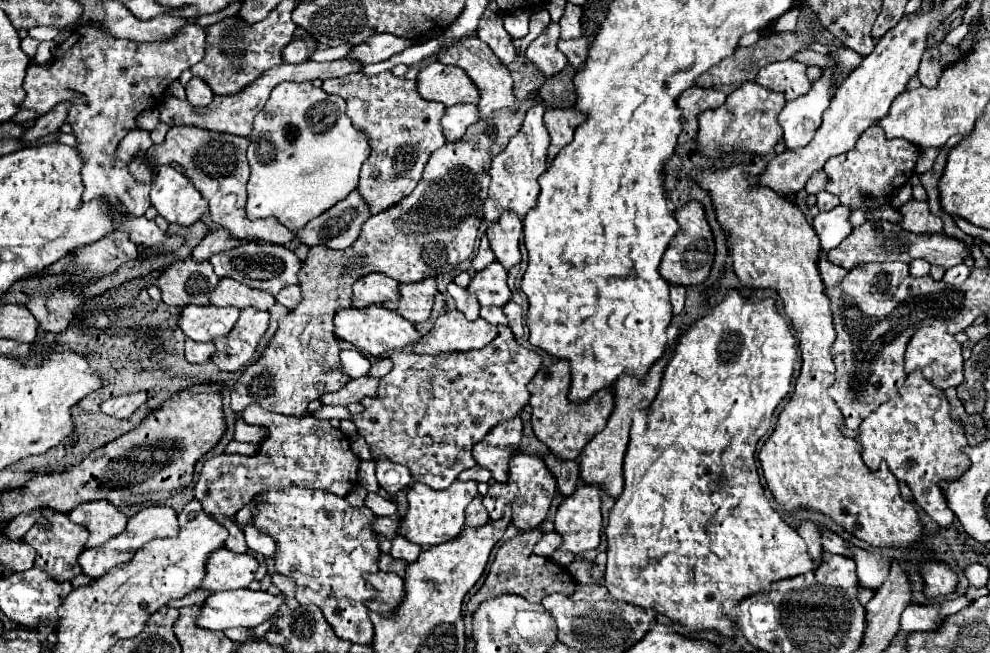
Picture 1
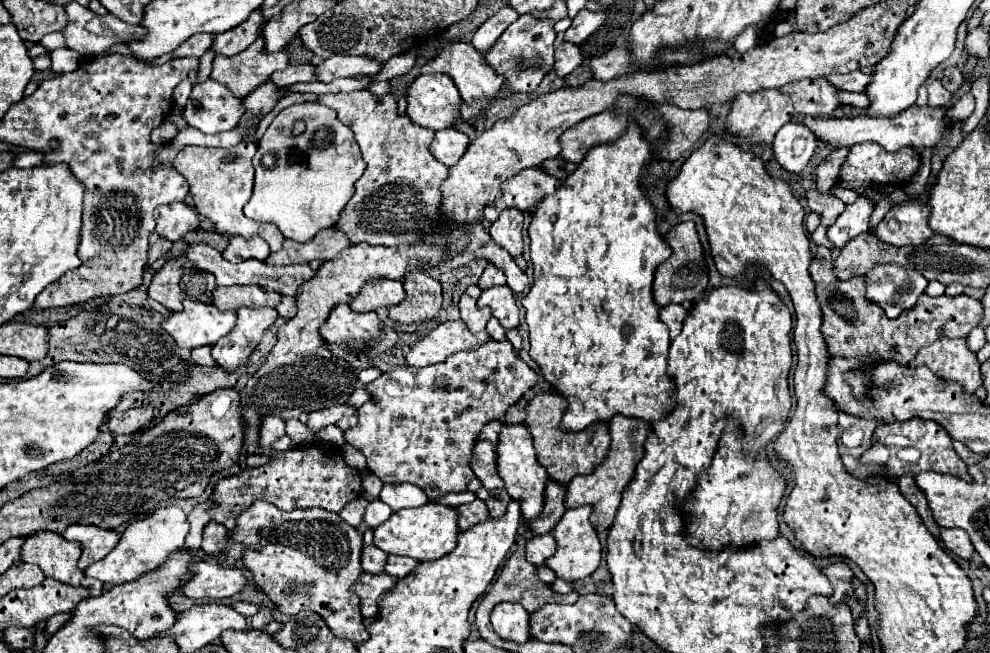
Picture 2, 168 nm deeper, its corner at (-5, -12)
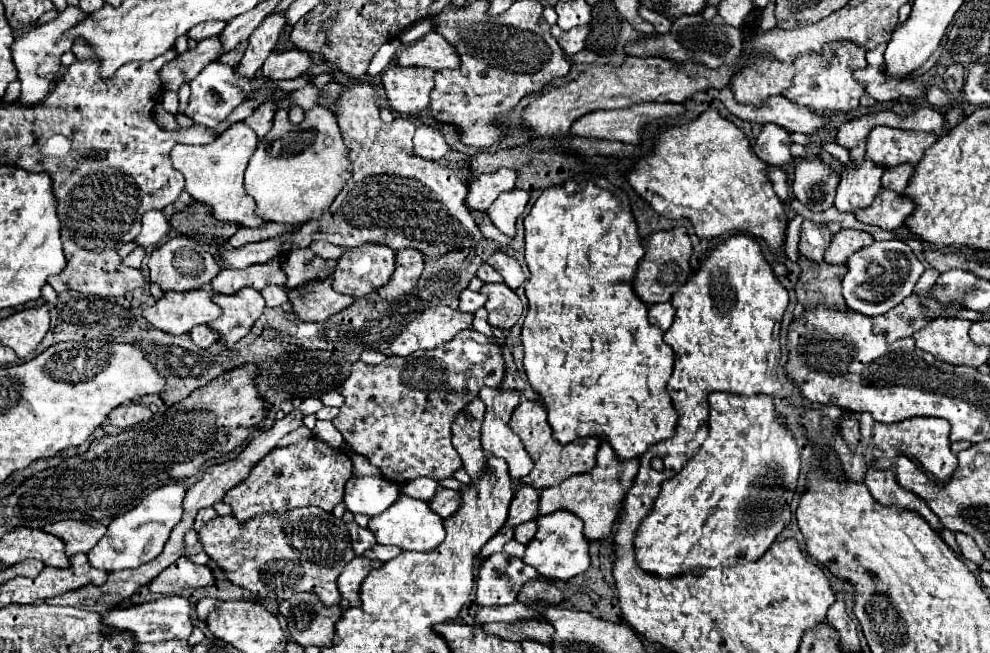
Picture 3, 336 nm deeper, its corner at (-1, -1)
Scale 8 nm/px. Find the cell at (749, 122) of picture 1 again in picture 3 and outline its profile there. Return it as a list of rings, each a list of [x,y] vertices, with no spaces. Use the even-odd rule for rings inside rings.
[[[754,58],[746,70],[740,70],[730,88],[736,102],[762,106],[770,96],[782,94],[792,82],[794,66],[782,66],[770,58]]]

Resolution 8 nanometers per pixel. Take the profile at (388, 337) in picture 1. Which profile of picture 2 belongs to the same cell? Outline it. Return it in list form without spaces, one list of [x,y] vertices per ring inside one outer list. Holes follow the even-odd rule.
[[[336,305],[320,327],[320,335],[328,343],[346,343],[348,339],[372,341],[380,335],[382,321],[374,311],[356,313],[348,305]]]

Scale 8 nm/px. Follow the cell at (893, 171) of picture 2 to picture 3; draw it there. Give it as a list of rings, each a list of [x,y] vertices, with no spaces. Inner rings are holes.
[[[876,126],[866,136],[866,158],[886,168],[902,162],[918,164],[924,156],[924,150],[928,150],[934,142],[934,134]]]

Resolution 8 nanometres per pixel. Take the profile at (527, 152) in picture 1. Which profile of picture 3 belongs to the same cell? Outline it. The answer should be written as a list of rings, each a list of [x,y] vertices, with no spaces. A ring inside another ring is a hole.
[[[500,168],[496,172],[480,174],[474,182],[470,182],[470,194],[466,196],[470,208],[486,212],[500,192],[510,192],[516,188],[516,178],[518,172],[510,168]]]

